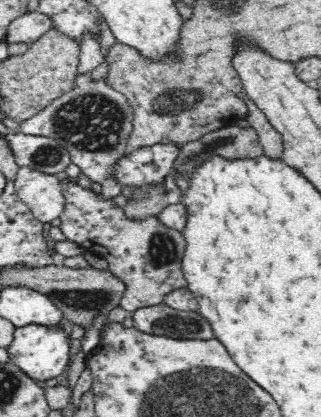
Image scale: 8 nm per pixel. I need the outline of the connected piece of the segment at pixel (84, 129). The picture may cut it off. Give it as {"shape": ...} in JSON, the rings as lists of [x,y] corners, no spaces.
{"shape":[[[90,74],[76,76],[76,85],[73,89],[54,99],[37,115],[22,122],[19,130],[23,134],[51,137],[58,141],[70,153],[71,161],[80,167],[80,171],[102,186],[103,200],[112,200],[121,193],[121,186],[113,180],[113,176],[109,173],[113,169],[113,163],[117,163],[117,159],[121,159],[129,151],[127,139],[133,129],[133,122],[131,122],[133,121],[133,108],[127,105],[127,99],[121,93],[107,87],[105,81],[91,81],[89,77]]]}

